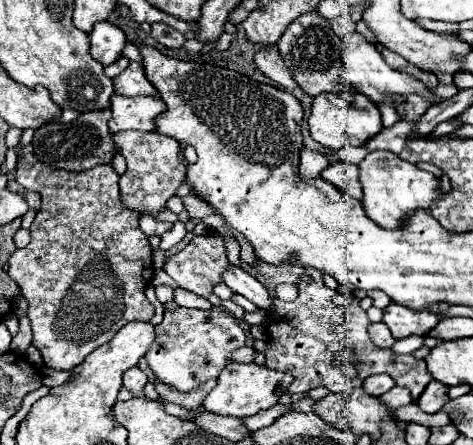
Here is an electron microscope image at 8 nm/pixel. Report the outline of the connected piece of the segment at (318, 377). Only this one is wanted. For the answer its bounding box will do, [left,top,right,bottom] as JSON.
[255,260,431,402]

